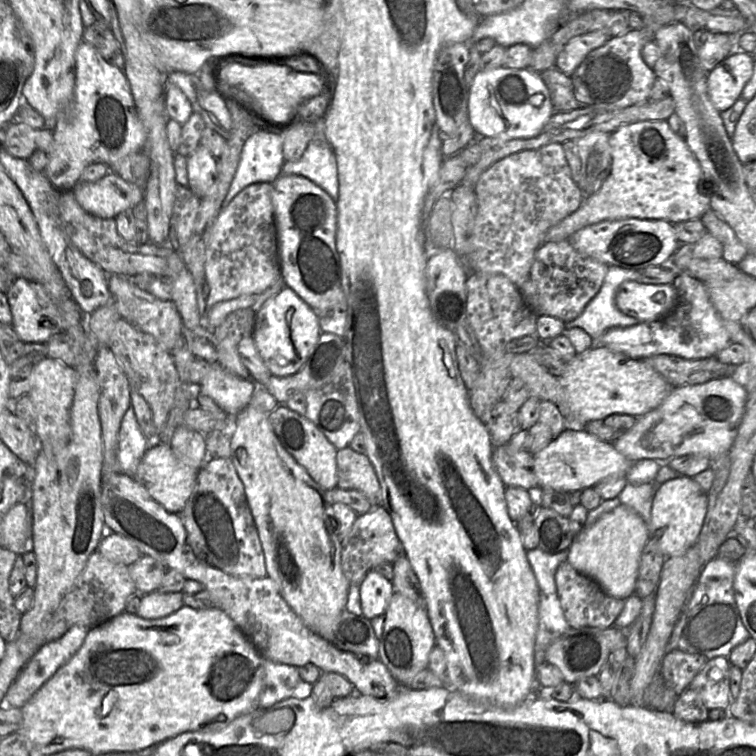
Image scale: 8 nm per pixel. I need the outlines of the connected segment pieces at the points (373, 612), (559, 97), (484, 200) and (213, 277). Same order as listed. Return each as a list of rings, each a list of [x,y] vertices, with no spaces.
[[[372,569],[360,584],[359,592],[363,615],[370,620],[385,614],[395,589],[392,581]]]
[[[555,67],[544,70],[540,77],[547,86],[554,112],[570,112],[583,106],[574,96],[570,77],[564,75]]]
[[[553,143],[536,150],[511,154],[493,164],[478,179],[474,194],[477,202],[472,241],[476,273],[503,274],[520,288],[530,277],[536,250],[547,231],[574,213],[582,204],[580,188],[574,182],[561,144]]]
[[[253,183],[239,191],[215,218],[205,249],[205,276],[209,286],[208,309],[217,302],[230,300],[246,294],[261,294],[280,276],[272,183]]]

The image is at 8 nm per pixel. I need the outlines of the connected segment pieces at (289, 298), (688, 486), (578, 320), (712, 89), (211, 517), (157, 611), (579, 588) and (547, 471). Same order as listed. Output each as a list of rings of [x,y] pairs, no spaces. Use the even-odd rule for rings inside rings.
[[[284,287],[257,311],[252,338],[271,374],[277,377],[297,373],[311,356],[322,331],[319,317],[291,288]]]
[[[686,475],[656,486],[652,503],[651,535],[666,557],[684,554],[699,538],[708,509],[708,492]]]
[[[663,265],[664,271],[659,274],[659,277],[651,278],[644,275],[641,271],[631,270],[627,268],[622,268],[619,266],[609,266],[607,274],[605,276],[604,282],[599,290],[599,292],[595,295],[595,297],[587,304],[583,312],[576,317],[574,320],[565,323],[565,330],[579,327],[585,330],[595,343],[599,341],[601,336],[609,329],[616,327],[628,327],[633,326],[640,323],[636,318],[630,317],[628,315],[623,314],[615,304],[615,296],[618,287],[626,282],[626,281],[635,281],[642,284],[673,284],[676,276],[674,269],[671,265]]]
[[[733,50],[707,77],[710,100],[718,112],[729,109],[740,98],[753,75],[752,54]]]
[[[208,458],[198,472],[195,489],[179,514],[187,542],[203,563],[233,576],[266,577],[265,556],[244,486],[230,458]]]
[[[155,591],[144,594],[141,596],[140,605],[135,614],[144,619],[159,619],[166,617],[184,605],[182,598],[182,591],[171,593]]]
[[[568,561],[559,565],[555,574],[555,583],[561,608],[572,628],[610,628],[624,609],[624,599],[607,594],[598,582],[575,570]]]
[[[566,428],[561,434],[553,438],[545,448],[534,454],[533,463],[534,473],[538,481],[538,491],[550,488],[565,493],[594,487],[601,480],[612,476],[625,476],[632,464],[615,449],[613,442],[602,441],[585,430],[572,430],[570,428]]]

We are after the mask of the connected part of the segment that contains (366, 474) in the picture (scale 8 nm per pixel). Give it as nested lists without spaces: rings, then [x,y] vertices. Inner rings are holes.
[[[350,446],[337,451],[338,487],[362,492],[372,503],[381,505],[381,487],[372,463],[366,454],[354,451]]]

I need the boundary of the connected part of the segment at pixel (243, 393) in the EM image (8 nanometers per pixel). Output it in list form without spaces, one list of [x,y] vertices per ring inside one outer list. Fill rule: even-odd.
[[[214,363],[210,364],[198,389],[200,393],[212,398],[224,412],[236,415],[248,405],[255,391],[255,383],[227,371],[219,363]]]

